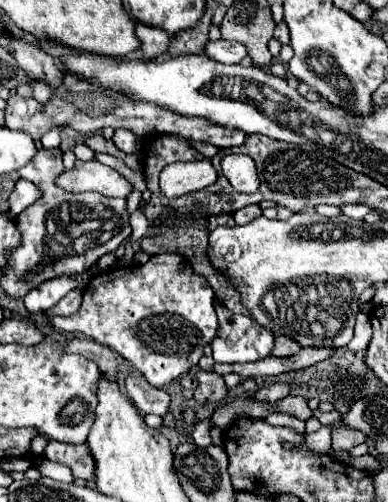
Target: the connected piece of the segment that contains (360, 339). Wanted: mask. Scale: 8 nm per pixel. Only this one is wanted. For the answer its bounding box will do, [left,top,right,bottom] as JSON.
[348,312,372,352]

